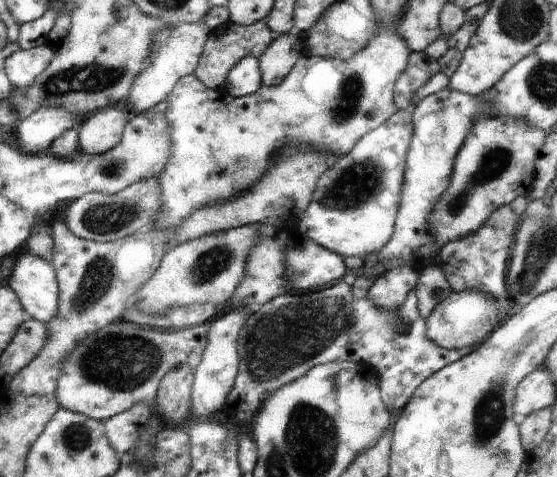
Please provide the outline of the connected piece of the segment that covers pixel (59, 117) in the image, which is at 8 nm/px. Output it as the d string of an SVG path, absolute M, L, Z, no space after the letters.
M43 108L29 116L17 127L18 140L27 155L41 155L50 151L57 136L69 128L78 128L75 112L65 108Z

